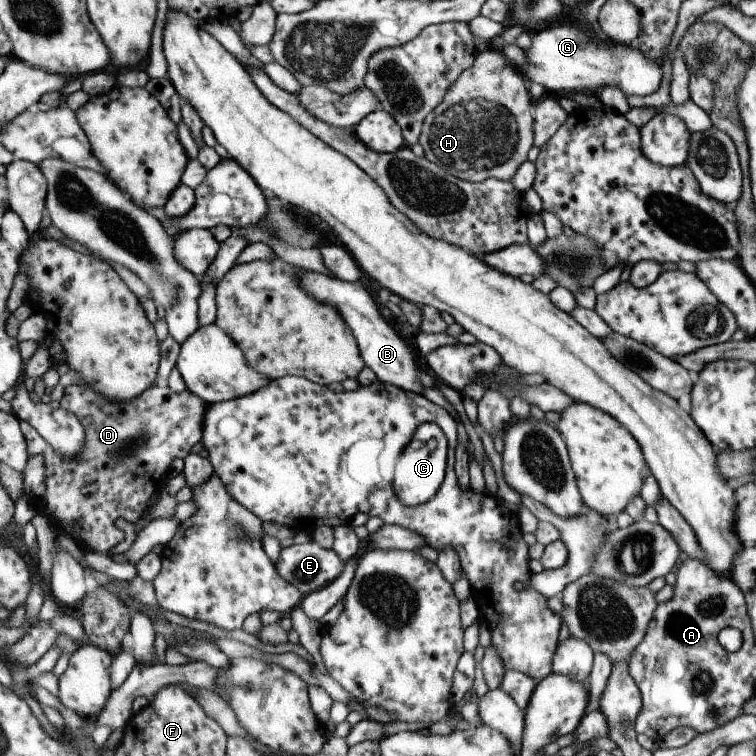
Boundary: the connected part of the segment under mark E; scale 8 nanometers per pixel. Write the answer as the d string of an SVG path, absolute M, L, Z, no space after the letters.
M311 540L283 548L275 566L287 582L299 587L303 594L311 594L341 577L346 562L335 550L323 548Z

